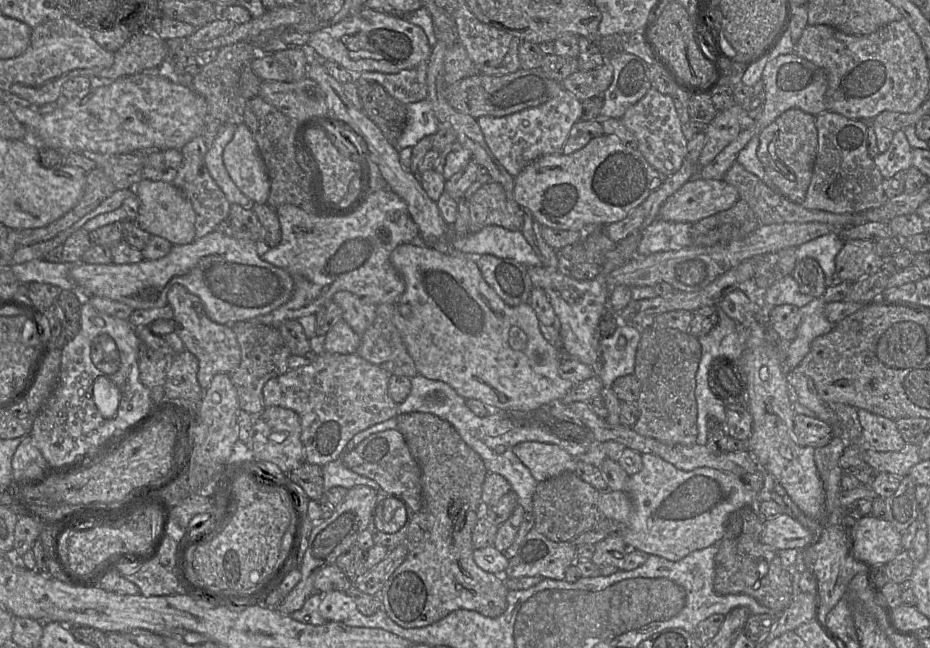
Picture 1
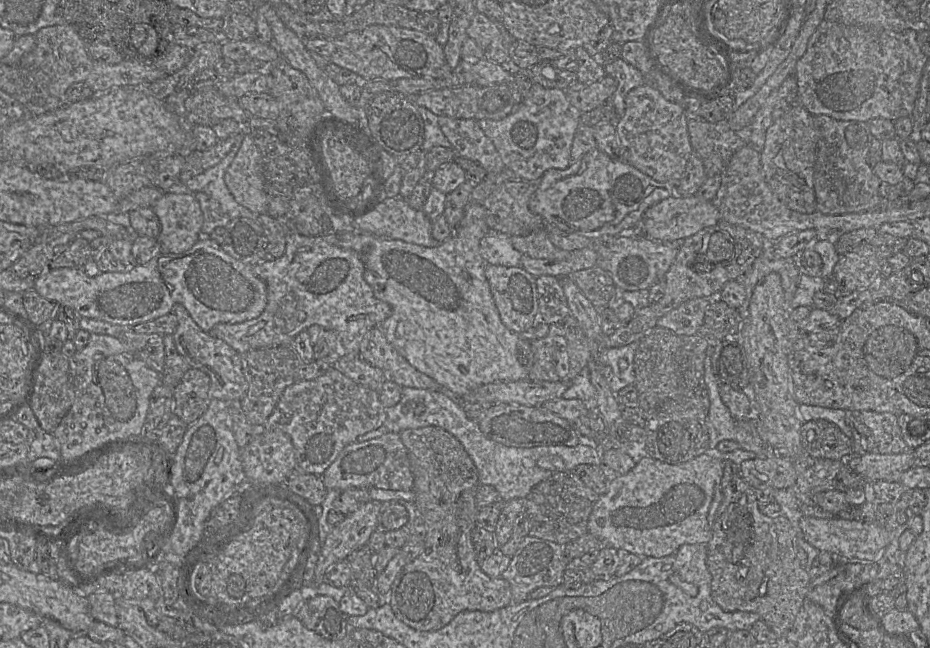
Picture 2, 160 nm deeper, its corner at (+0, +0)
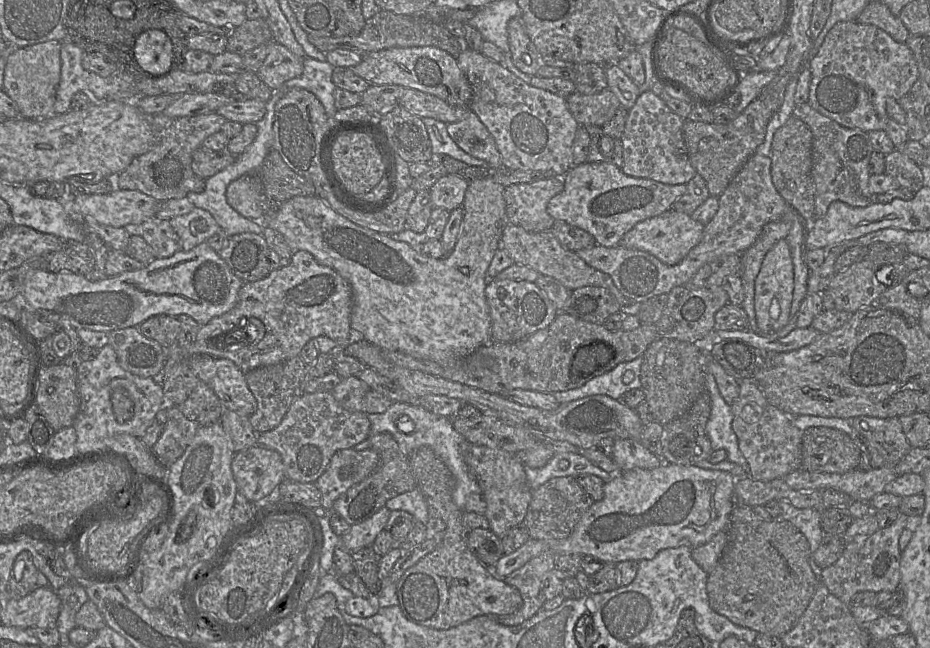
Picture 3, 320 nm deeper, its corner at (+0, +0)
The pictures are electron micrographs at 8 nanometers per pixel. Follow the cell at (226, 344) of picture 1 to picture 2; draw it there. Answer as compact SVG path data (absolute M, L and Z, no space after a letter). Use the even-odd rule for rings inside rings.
M174 304L172 312L178 319L178 325L173 333L177 351L191 368L202 370L208 374L210 396L227 402L239 402L243 399L248 391L248 382L242 370L241 354L222 339L203 331L182 304Z

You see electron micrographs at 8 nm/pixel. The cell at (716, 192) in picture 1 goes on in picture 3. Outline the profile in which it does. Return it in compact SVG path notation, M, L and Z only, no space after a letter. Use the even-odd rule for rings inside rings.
M672 208L664 213L637 223L621 239L618 245L628 249L645 251L667 265L678 264L703 237L705 225L691 215L677 212Z

